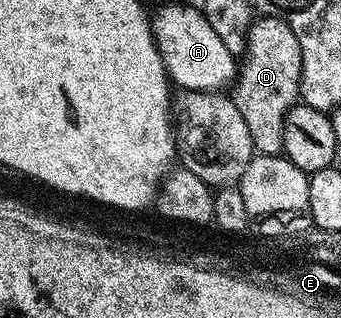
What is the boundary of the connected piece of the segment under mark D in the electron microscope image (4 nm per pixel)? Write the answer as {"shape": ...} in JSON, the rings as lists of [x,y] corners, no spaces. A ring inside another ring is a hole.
{"shape":[[[259,16],[246,32],[246,48],[240,54],[240,64],[236,69],[236,80],[232,85],[232,96],[236,103],[236,111],[244,118],[248,126],[248,135],[252,135],[252,143],[259,154],[276,157],[283,152],[284,127],[286,115],[291,105],[299,100],[300,79],[302,78],[302,48],[285,19],[282,17]]]}

